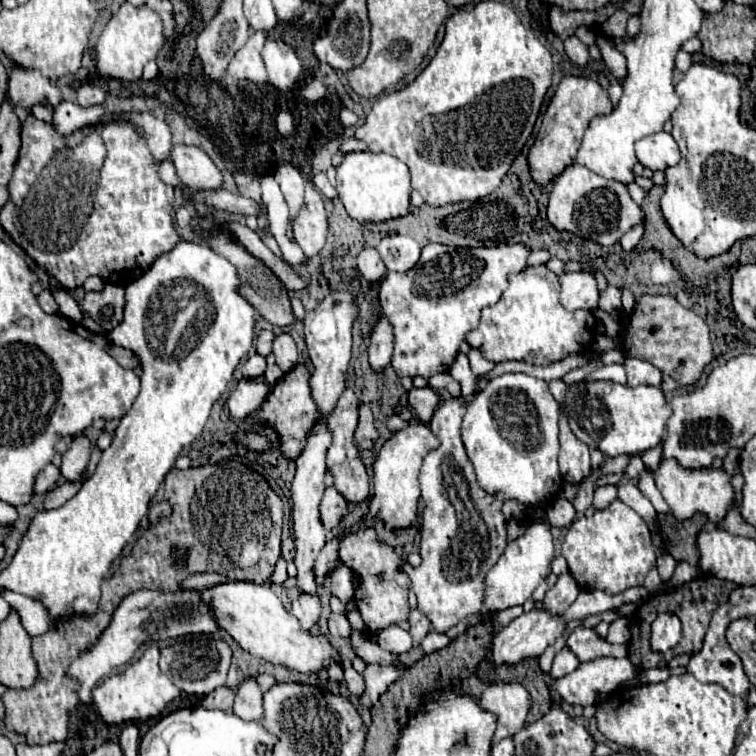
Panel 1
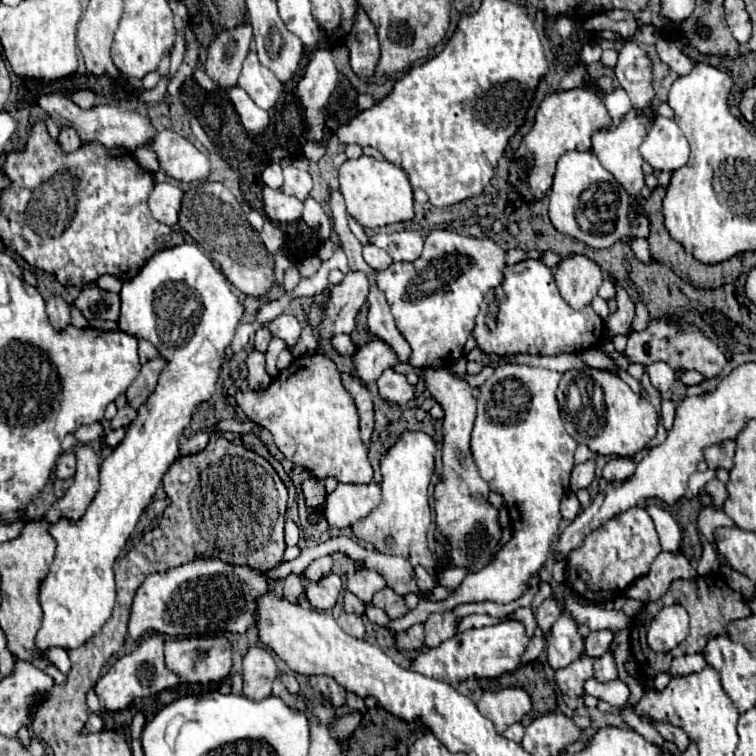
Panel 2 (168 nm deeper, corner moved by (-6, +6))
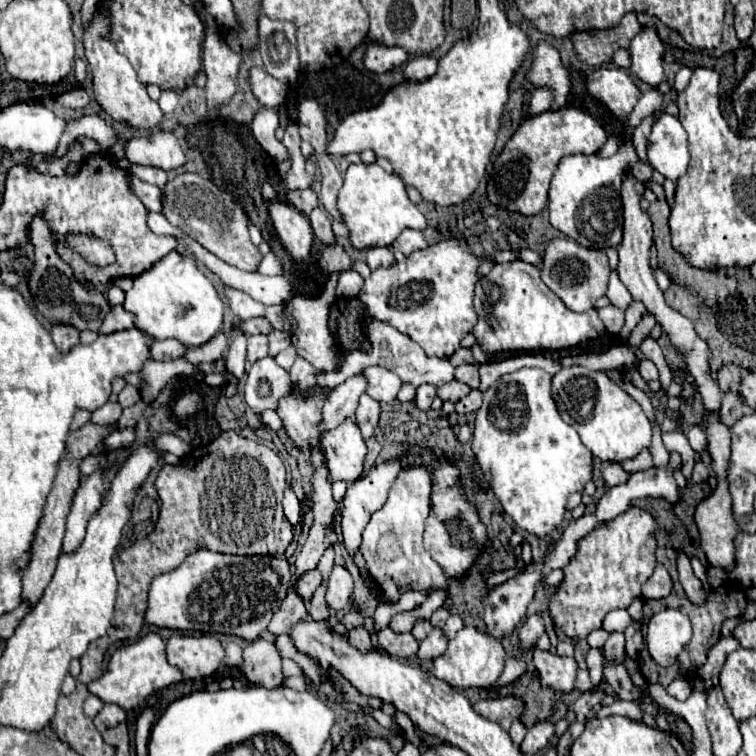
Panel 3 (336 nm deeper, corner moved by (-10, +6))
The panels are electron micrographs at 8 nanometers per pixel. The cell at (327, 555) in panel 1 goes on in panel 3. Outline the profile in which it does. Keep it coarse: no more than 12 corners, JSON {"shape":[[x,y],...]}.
{"shape":[[310,570],[296,582],[296,590],[304,600],[310,600],[322,584],[322,574]]}

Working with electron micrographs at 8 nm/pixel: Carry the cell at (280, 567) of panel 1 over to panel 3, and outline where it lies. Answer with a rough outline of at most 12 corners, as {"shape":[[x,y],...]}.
{"shape":[[292,488],[284,492],[284,514],[292,526],[300,524],[300,500]]}

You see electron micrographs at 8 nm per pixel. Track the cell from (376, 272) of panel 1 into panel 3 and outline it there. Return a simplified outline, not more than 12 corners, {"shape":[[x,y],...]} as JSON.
{"shape":[[368,248],[370,270],[390,266],[394,254],[388,248]]}

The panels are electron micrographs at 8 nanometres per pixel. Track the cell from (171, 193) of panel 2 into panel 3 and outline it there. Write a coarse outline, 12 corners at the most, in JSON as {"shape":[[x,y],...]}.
{"shape":[[130,176],[130,186],[150,212],[162,212],[162,188]]}

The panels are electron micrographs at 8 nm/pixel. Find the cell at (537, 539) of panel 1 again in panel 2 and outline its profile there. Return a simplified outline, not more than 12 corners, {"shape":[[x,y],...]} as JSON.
{"shape":[[502,366],[470,452],[512,540],[402,632],[464,602],[512,602],[552,554],[578,442],[560,374]]}

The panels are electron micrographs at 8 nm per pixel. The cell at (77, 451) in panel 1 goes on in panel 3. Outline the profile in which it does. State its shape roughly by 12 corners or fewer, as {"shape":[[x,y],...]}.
{"shape":[[100,470],[82,478],[66,518],[62,552],[74,552],[104,496]]}

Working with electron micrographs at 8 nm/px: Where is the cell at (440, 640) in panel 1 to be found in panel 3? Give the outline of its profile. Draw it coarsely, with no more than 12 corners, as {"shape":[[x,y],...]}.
{"shape":[[534,648],[540,682],[560,692],[576,688],[574,658]]}

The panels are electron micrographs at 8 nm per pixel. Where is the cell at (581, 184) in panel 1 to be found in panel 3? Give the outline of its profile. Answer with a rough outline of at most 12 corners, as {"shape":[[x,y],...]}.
{"shape":[[642,98],[614,156],[564,156],[552,176],[550,224],[586,248],[622,240],[620,180],[638,160],[630,136],[662,108]]}

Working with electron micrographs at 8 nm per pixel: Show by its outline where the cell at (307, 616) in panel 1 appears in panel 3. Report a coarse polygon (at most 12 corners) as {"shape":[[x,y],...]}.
{"shape":[[334,566],[328,578],[326,604],[346,610],[352,602],[352,576]]}

